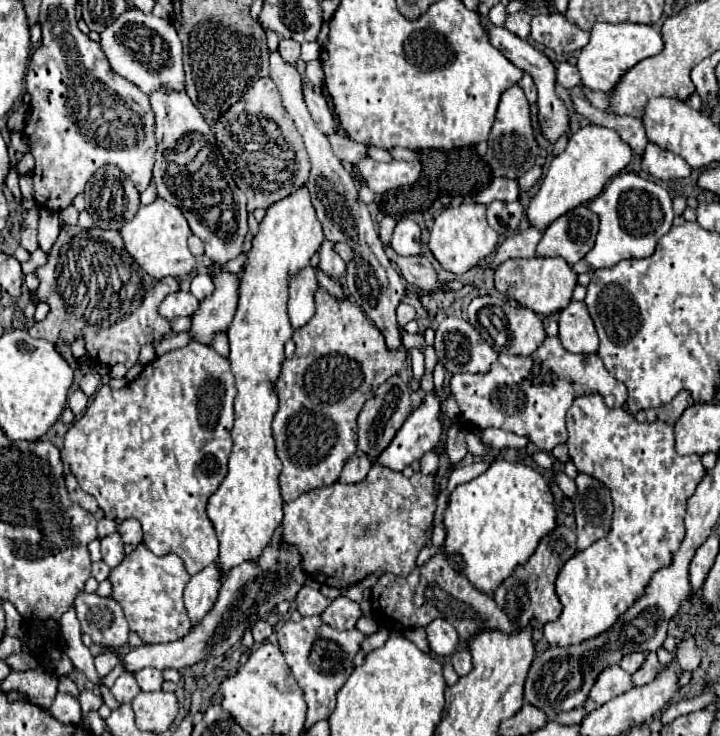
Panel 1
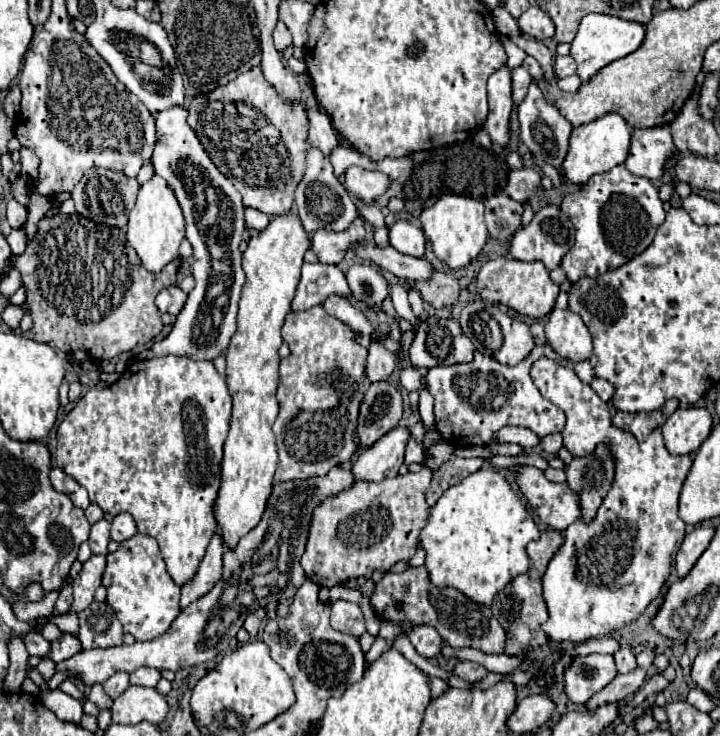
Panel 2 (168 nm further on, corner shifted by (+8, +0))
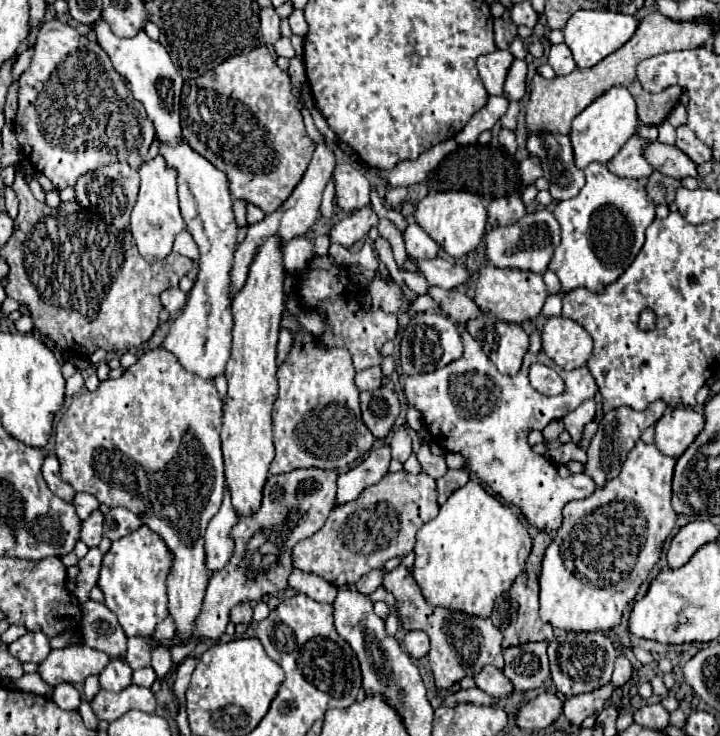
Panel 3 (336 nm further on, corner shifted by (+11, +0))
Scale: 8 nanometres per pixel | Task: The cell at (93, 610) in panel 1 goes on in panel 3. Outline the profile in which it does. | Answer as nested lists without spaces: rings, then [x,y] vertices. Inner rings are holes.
[[[84,602],[82,604],[82,638],[84,644],[108,654],[110,658],[126,656],[126,634],[118,624],[116,616],[102,602]]]

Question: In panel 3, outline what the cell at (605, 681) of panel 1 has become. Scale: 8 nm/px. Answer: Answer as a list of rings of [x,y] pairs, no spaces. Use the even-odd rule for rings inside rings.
[[[562,632],[548,644],[548,660],[552,680],[566,698],[592,692],[610,682],[614,660],[618,656],[616,646],[604,632]]]

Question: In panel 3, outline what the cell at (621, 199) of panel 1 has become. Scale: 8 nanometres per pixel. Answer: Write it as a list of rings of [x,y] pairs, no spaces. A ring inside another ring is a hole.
[[[592,162],[584,172],[586,186],[580,194],[554,206],[552,214],[560,222],[562,240],[548,268],[558,274],[562,292],[586,288],[600,294],[634,262],[644,244],[644,230],[654,220],[654,206],[648,202],[646,188],[638,180],[620,178],[600,162]]]

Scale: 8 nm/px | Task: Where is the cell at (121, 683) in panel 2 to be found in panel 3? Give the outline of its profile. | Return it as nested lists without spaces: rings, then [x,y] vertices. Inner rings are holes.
[[[114,658],[108,662],[108,666],[100,674],[100,686],[104,690],[120,692],[132,684],[132,668],[122,660]]]

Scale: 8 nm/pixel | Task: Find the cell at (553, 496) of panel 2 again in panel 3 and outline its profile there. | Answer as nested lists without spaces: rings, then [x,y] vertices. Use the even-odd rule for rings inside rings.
[[[462,330],[462,342],[464,342],[464,354],[460,360],[450,362],[448,366],[434,370],[432,374],[420,374],[420,376],[408,376],[404,382],[404,394],[410,406],[414,406],[420,416],[424,426],[428,428],[432,440],[436,444],[440,444],[446,452],[454,452],[454,454],[462,454],[468,464],[466,470],[478,474],[478,478],[488,484],[506,504],[514,504],[516,508],[520,508],[520,512],[524,514],[524,518],[536,526],[538,530],[548,530],[554,532],[560,528],[562,522],[562,508],[570,502],[570,500],[582,500],[588,498],[594,490],[596,484],[588,474],[574,474],[574,478],[560,478],[560,474],[556,474],[556,466],[536,454],[532,450],[532,446],[528,444],[526,436],[532,430],[542,430],[544,426],[548,426],[552,420],[562,418],[564,414],[568,414],[570,410],[578,408],[584,400],[594,398],[598,392],[598,386],[590,374],[590,370],[586,366],[576,368],[576,370],[560,370],[544,352],[540,354],[526,354],[524,364],[520,368],[520,372],[512,378],[512,376],[504,376],[496,370],[494,362],[484,354],[482,346],[478,344],[478,340],[474,340],[466,330]],[[532,364],[546,364],[552,366],[560,378],[566,384],[566,390],[558,396],[540,396],[540,392],[536,392],[528,380],[528,370]]]

